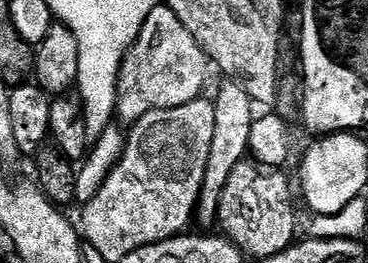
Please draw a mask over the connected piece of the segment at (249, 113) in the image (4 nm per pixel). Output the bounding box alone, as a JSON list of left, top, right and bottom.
[195,81,255,229]

